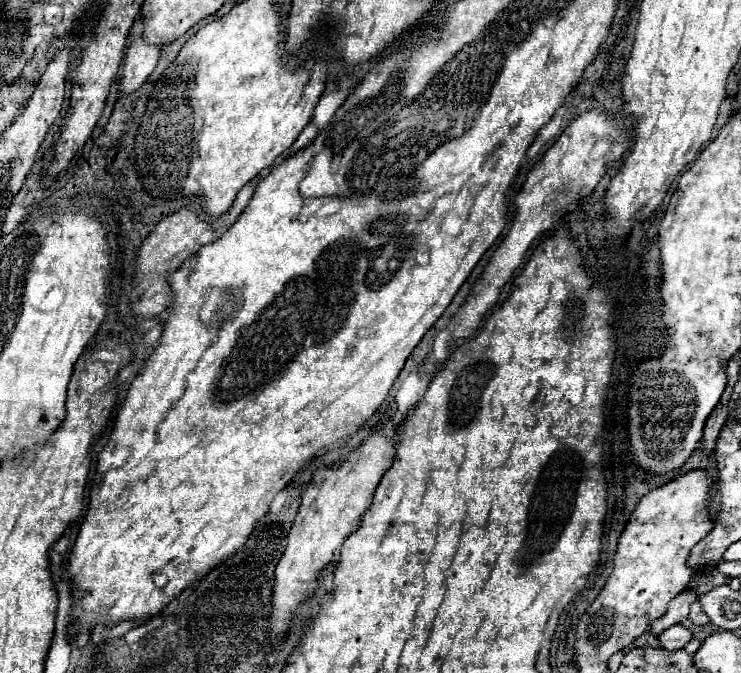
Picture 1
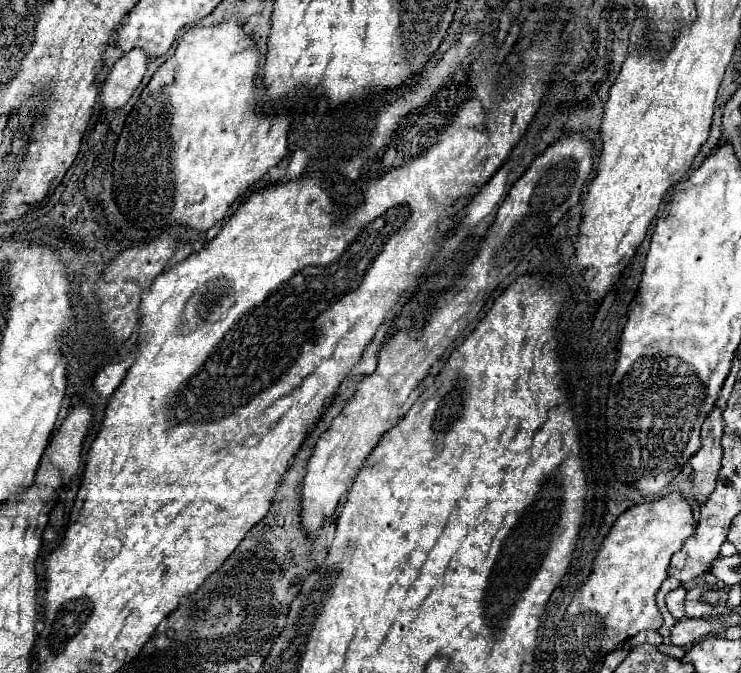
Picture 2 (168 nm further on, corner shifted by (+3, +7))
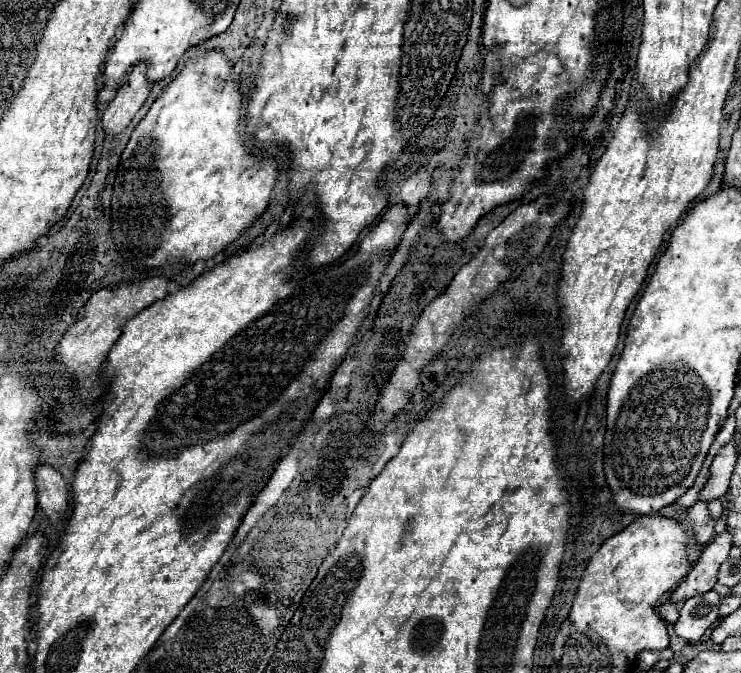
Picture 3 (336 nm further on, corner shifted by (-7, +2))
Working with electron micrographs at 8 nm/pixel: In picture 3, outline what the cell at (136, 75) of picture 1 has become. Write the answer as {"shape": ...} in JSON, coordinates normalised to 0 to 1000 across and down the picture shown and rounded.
{"shape":[[[189,92],[175,107],[173,122],[162,128],[157,146],[140,163],[138,169],[140,196],[148,202],[162,199],[175,184],[181,169],[192,160],[200,140],[202,140],[202,122],[197,119],[197,95]]]}

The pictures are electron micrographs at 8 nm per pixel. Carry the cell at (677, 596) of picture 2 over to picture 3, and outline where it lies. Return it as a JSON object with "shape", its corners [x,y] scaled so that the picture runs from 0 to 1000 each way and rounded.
{"shape":[[[896,895],[893,900],[888,900],[888,912],[899,921],[899,924],[904,924],[904,927],[910,927],[912,921],[915,921],[915,909],[918,909],[918,903],[920,903],[920,895]]]}

